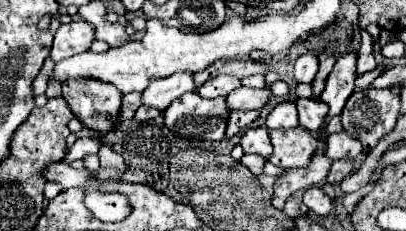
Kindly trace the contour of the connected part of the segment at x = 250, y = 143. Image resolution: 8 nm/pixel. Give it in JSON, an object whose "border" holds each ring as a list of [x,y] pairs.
{"border":[[[249,128],[241,136],[241,146],[245,154],[257,154],[257,156],[263,156],[263,160],[269,160],[269,156],[273,154],[267,128]]]}

